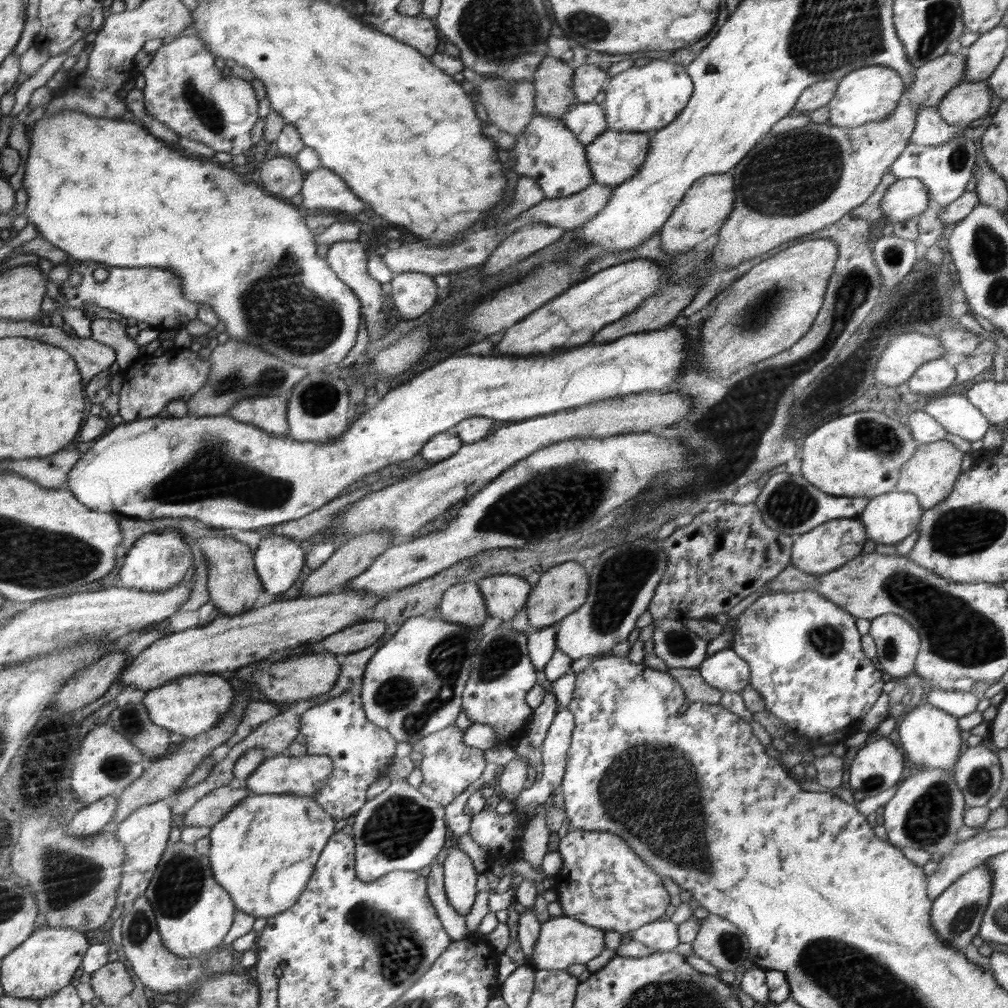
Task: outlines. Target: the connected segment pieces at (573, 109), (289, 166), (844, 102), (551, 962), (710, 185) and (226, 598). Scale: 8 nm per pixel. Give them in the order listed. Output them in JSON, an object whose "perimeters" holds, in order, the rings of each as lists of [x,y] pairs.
{"perimeters":[[[[575,102],[566,111],[562,122],[576,135],[583,144],[590,144],[609,128],[605,109],[595,102],[580,104]]],[[[281,155],[266,159],[260,164],[260,182],[276,197],[296,196],[300,192],[302,170],[293,156]]],[[[865,66],[853,70],[852,73],[840,79],[836,93],[828,103],[830,109],[829,122],[836,126],[854,128],[862,127],[866,123],[884,120],[897,109],[904,93],[905,82],[893,67]]],[[[565,915],[552,917],[541,924],[538,942],[534,946],[532,967],[535,970],[564,970],[568,966],[586,964],[604,950],[604,932],[598,927],[588,926],[581,920]]],[[[716,173],[702,177],[685,194],[681,204],[673,210],[669,220],[662,226],[661,247],[670,257],[688,252],[700,242],[720,233],[722,226],[732,216],[734,208],[736,208],[736,183],[731,173]]],[[[209,536],[201,538],[199,546],[208,559],[207,579],[208,586],[212,593],[212,603],[227,615],[236,616],[246,611],[246,606],[255,608],[254,602],[259,600],[258,596],[262,594],[261,580],[258,580],[257,570],[254,570],[254,557],[252,550],[238,541],[231,538],[218,538]]]]}

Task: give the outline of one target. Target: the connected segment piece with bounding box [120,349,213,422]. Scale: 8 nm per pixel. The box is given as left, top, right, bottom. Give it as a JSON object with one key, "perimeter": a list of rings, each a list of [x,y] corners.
{"perimeter":[[[181,351],[178,358],[170,360],[168,364],[158,364],[154,366],[146,376],[138,374],[136,378],[126,378],[120,393],[120,415],[124,416],[128,422],[132,420],[146,420],[158,417],[162,410],[166,410],[172,401],[184,398],[184,396],[194,396],[198,394],[209,381],[213,372],[213,362],[204,360],[198,351]]]}

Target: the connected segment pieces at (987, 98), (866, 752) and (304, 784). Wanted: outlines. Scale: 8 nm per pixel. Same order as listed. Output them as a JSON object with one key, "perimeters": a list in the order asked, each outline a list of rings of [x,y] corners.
{"perimeters":[[[[985,81],[963,82],[952,88],[938,105],[947,123],[967,124],[990,114],[992,92]]],[[[873,737],[851,753],[848,767],[850,789],[860,798],[868,798],[898,784],[904,772],[904,756],[890,740]]],[[[285,752],[267,755],[262,764],[245,780],[250,792],[256,794],[296,794],[314,798],[333,773],[334,763],[328,755],[298,757]]]]}

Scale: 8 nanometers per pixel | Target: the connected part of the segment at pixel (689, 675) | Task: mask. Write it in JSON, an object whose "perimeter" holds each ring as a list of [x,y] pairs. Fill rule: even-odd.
{"perimeter":[[[669,668],[667,673],[673,675],[678,683],[686,690],[691,702],[719,703],[723,691],[710,686],[700,674],[698,668]]]}

